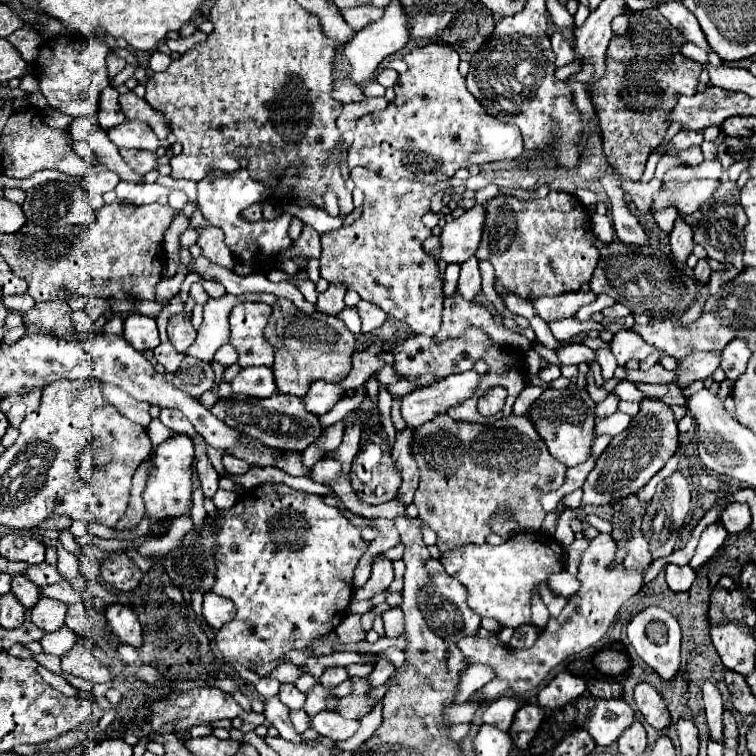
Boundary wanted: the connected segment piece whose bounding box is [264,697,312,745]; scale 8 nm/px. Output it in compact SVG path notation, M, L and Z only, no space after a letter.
M278 697L266 699L266 711L264 711L264 715L266 715L266 719L272 723L272 727L278 729L280 737L286 739L286 741L298 743L298 745L300 745L300 743L302 743L302 745L310 745L312 741L302 739L302 735L298 735L298 733L294 731L294 725L292 725L292 721L290 721L290 713L288 713L288 711L290 711L290 709L288 709Z

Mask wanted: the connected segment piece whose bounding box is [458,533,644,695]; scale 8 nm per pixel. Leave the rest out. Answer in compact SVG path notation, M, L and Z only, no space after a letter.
M600 533L590 541L590 547L584 551L580 561L580 571L576 579L582 583L580 591L570 599L570 603L562 609L558 619L550 619L544 631L540 633L536 645L532 649L516 651L510 647L500 647L498 637L478 637L468 635L458 641L460 651L468 657L468 663L486 663L492 665L498 679L506 679L510 683L510 691L520 695L524 691L532 691L548 677L548 673L560 665L568 655L580 653L592 645L596 645L608 631L610 623L614 621L618 609L642 589L642 573L628 571L624 565L610 569L610 561L614 559L616 543L610 535Z

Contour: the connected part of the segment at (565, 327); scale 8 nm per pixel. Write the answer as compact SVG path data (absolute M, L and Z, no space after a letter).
M575 316L552 321L552 323L550 323L550 331L552 331L552 335L554 335L559 342L567 342L579 333L587 333L590 330L600 331L602 327L606 327L606 329L612 331L612 333L618 333L620 329L624 329L622 325L603 325L602 323L596 323L591 319L579 321Z

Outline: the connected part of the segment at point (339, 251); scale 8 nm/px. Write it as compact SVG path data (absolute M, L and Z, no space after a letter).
M352 169L350 177L358 189L364 191L364 213L352 225L344 225L338 231L322 235L322 259L320 273L324 279L344 281L348 289L354 289L362 299L378 305L390 317L406 321L414 333L436 335L442 317L442 281L438 279L438 265L422 249L422 241L430 237L430 229L422 223L422 215L430 211L430 199L444 185L420 185L416 181L388 181L368 169Z

